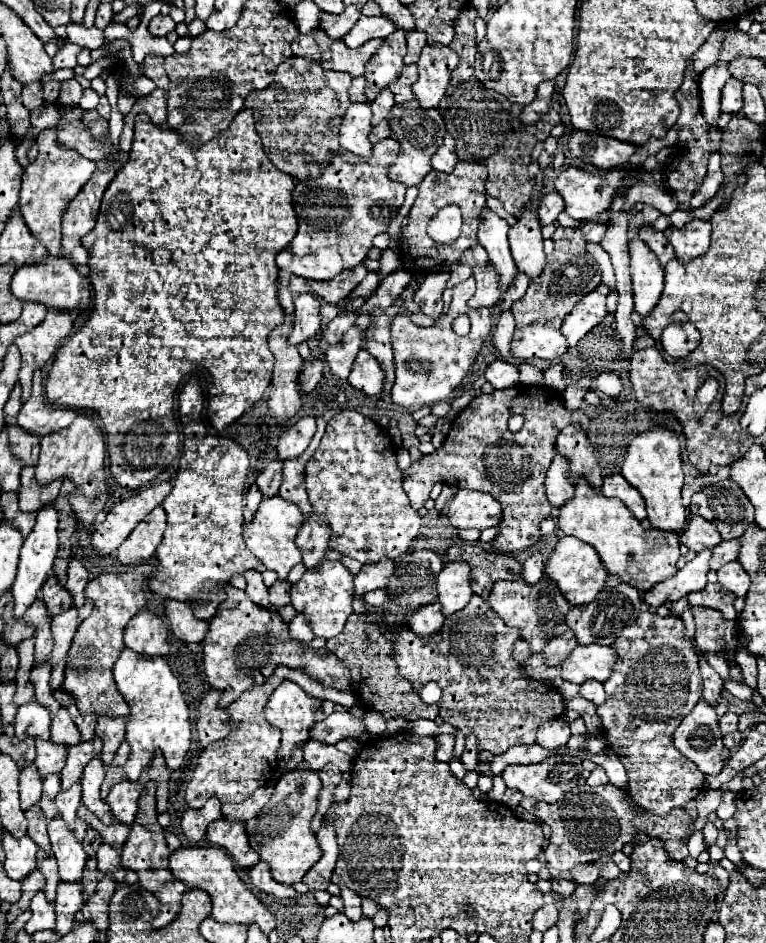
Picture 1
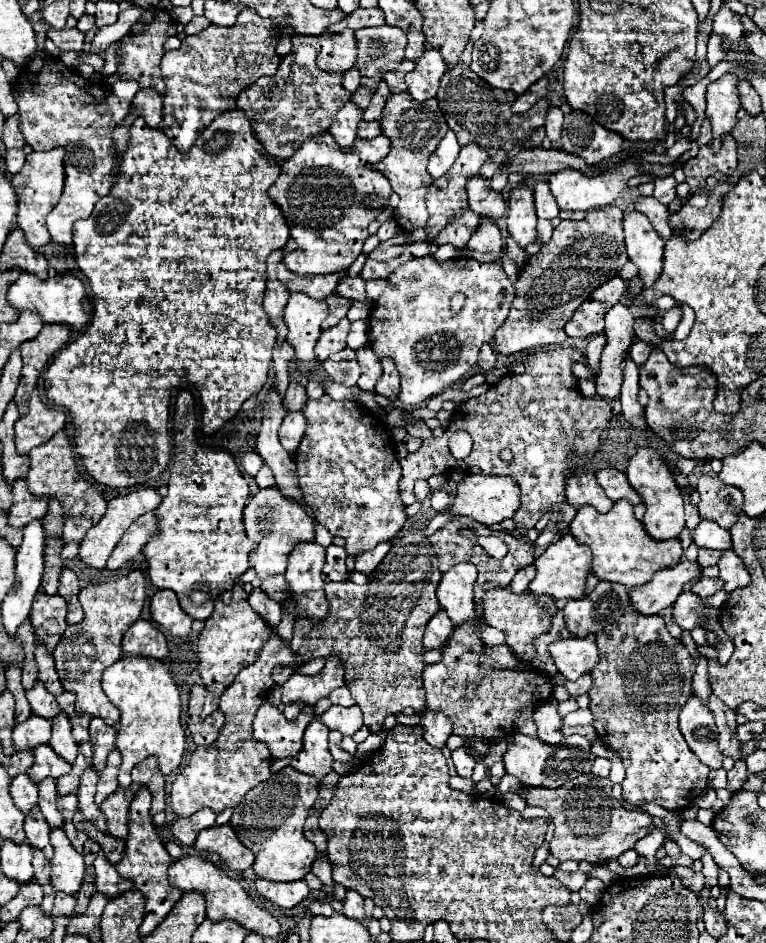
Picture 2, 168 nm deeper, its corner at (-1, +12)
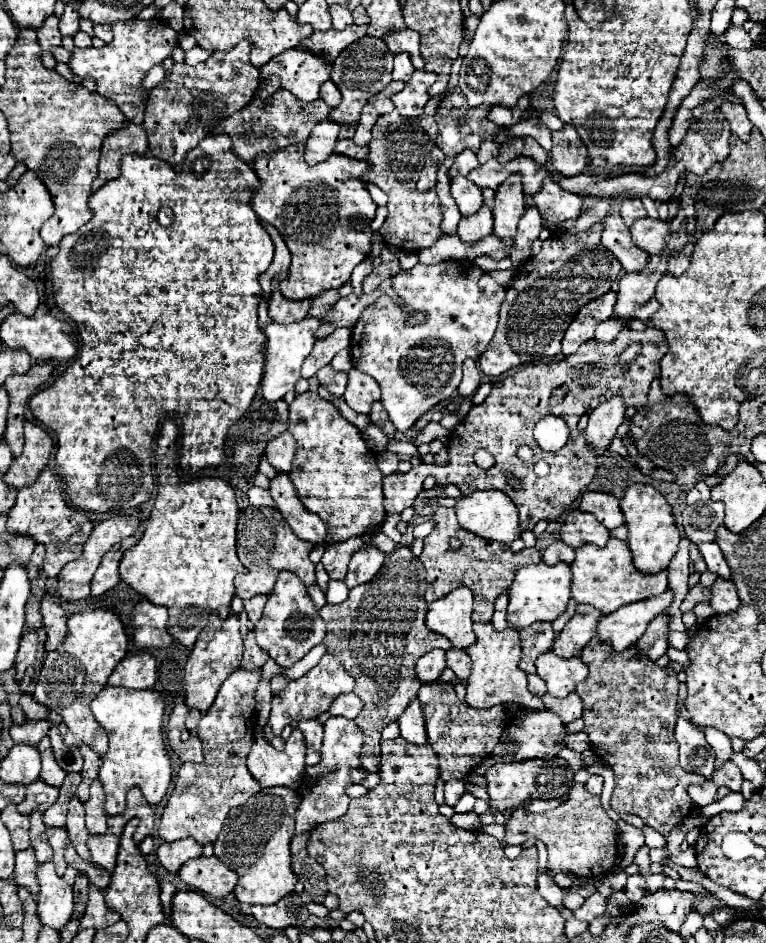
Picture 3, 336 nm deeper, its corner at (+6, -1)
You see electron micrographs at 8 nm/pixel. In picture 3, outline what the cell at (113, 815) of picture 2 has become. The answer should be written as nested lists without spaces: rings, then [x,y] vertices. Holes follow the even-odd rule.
[[[92,834],[88,838],[88,848],[92,852],[92,862],[98,864],[100,868],[112,872],[116,866],[116,856],[118,856],[118,842],[120,836],[116,834]]]

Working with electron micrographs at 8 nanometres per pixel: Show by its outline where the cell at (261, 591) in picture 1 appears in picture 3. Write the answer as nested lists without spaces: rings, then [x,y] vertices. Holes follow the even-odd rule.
[[[248,630],[244,638],[244,656],[242,656],[242,668],[260,668],[268,660],[268,652],[264,652],[256,642],[256,630]]]

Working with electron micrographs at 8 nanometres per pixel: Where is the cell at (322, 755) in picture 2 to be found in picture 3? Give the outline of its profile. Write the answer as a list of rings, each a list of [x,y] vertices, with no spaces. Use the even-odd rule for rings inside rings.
[[[312,718],[312,720],[298,722],[298,728],[304,734],[306,748],[312,748],[312,750],[320,752],[320,748],[322,748],[322,724],[316,718]]]

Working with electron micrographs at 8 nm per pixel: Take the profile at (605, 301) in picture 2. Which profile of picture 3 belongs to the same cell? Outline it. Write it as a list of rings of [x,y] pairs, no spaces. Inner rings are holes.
[[[608,292],[592,300],[592,304],[586,304],[576,314],[576,320],[572,320],[572,324],[568,326],[568,332],[564,334],[562,354],[566,356],[574,354],[580,344],[592,340],[596,326],[600,322],[606,322],[614,314],[614,304],[616,304],[616,292]]]

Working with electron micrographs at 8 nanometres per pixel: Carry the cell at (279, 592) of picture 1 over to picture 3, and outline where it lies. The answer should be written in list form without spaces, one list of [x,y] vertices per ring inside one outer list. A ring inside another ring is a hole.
[[[264,594],[254,596],[254,598],[250,598],[250,600],[244,600],[244,608],[246,608],[246,612],[248,612],[248,618],[250,618],[254,624],[260,620],[262,608],[266,606],[266,600],[268,600],[268,596],[264,596]]]

